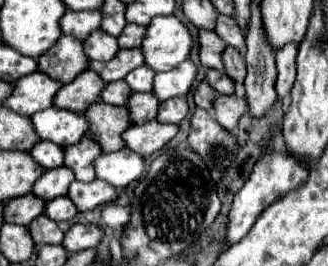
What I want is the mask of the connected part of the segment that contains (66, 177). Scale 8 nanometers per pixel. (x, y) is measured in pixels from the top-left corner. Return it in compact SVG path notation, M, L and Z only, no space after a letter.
M67 166L45 170L45 174L35 182L33 194L41 196L43 200L53 200L57 196L67 196L67 186L75 180L75 174L67 170Z

